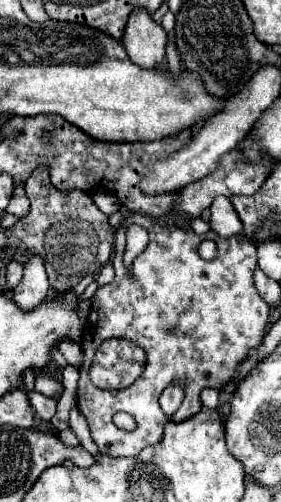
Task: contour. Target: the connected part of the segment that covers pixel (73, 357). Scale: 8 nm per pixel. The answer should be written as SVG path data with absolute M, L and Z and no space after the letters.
M62 341L62 343L58 345L58 349L60 349L60 353L66 357L66 361L68 361L70 365L80 367L80 363L82 363L82 349L80 349L80 345L78 345L78 343Z

